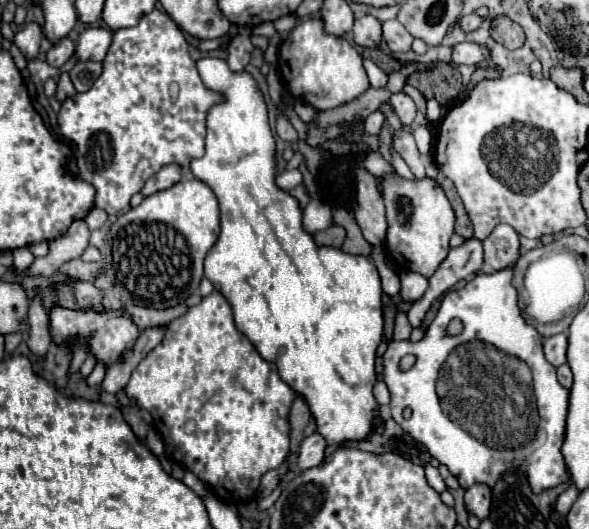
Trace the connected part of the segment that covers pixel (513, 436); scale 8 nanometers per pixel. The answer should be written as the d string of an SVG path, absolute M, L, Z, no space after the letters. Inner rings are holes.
M513 269L495 271L491 275L477 273L463 289L445 293L437 317L425 331L419 343L391 341L385 355L383 381L391 391L391 415L393 419L419 443L423 443L431 457L447 465L449 473L457 477L463 489L477 483L495 487L507 471L517 465L519 475L525 475L535 495L545 489L557 487L559 477L565 477L565 463L561 459L561 443L565 437L567 417L567 389L557 381L555 367L543 355L539 333L527 325L517 305L517 291L511 285ZM451 319L463 321L459 337L447 337L445 329ZM403 355L415 355L415 365L401 373L399 359ZM403 407L411 407L411 419L403 419Z

